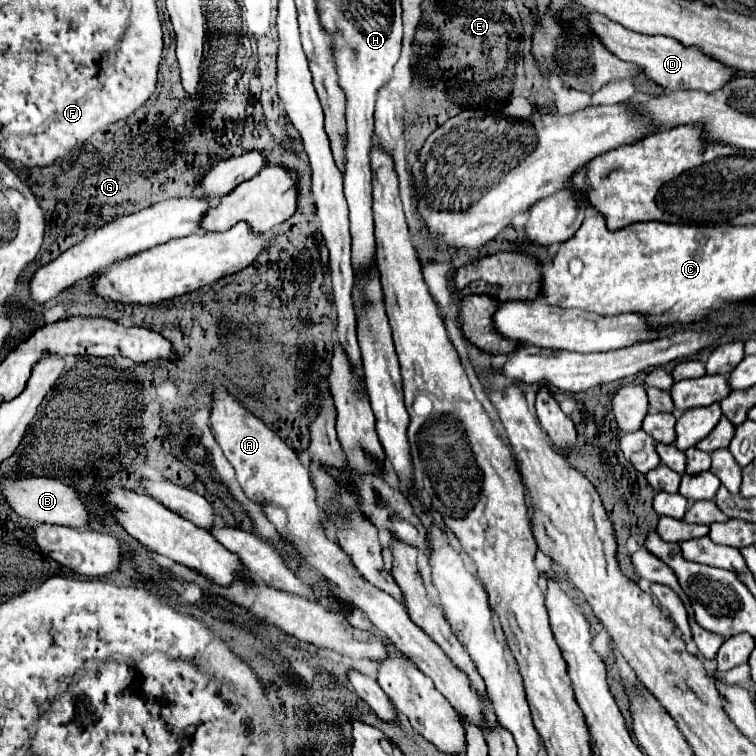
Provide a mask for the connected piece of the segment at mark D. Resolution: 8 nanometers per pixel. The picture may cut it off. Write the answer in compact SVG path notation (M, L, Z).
M589 13L589 27L599 35L599 39L605 43L605 47L615 53L621 61L631 61L643 69L645 75L649 75L655 83L659 83L663 89L669 91L685 91L685 89L699 89L699 91L715 91L717 87L723 87L737 75L737 69L725 67L717 63L717 59L701 53L697 47L685 47L677 39L665 37L665 35L643 35L635 33L615 21L609 21L607 17L599 13Z

